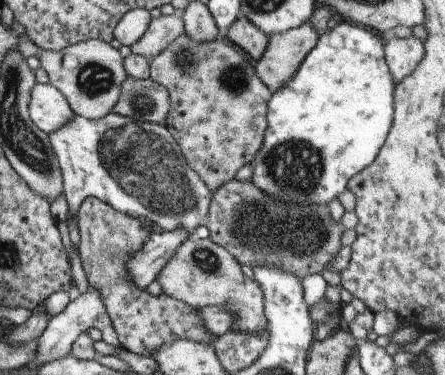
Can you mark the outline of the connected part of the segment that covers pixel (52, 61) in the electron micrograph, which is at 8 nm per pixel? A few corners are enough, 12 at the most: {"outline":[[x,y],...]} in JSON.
{"outline":[[23,34],[74,115],[112,112],[124,58],[99,39],[41,50]]}

